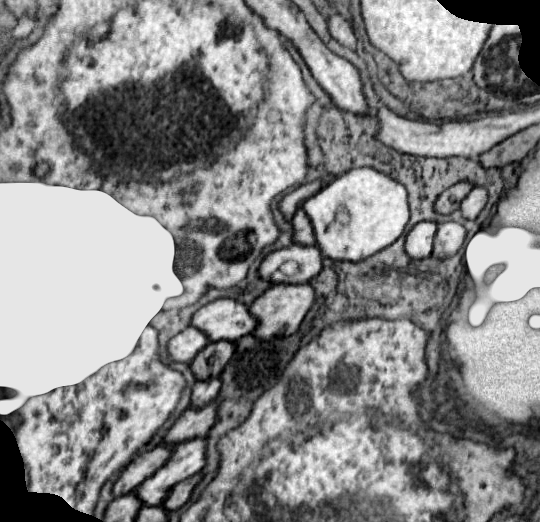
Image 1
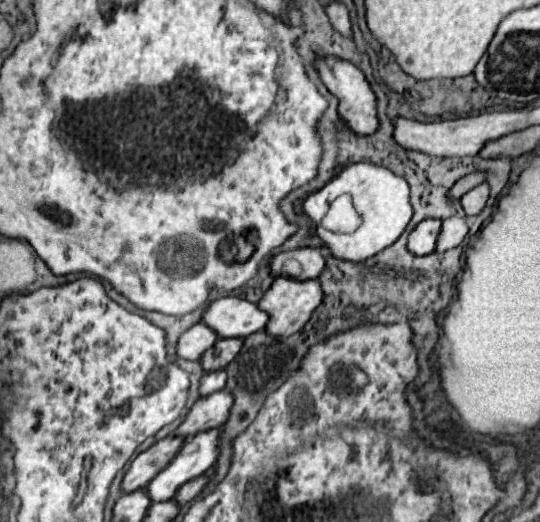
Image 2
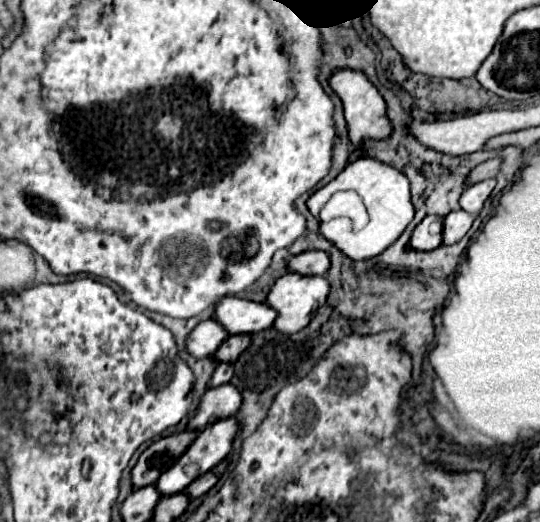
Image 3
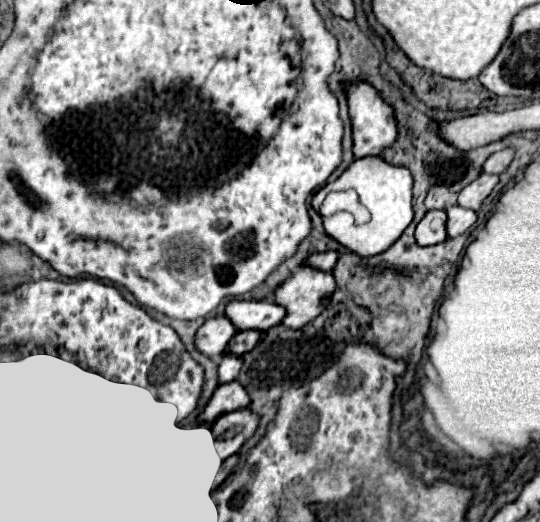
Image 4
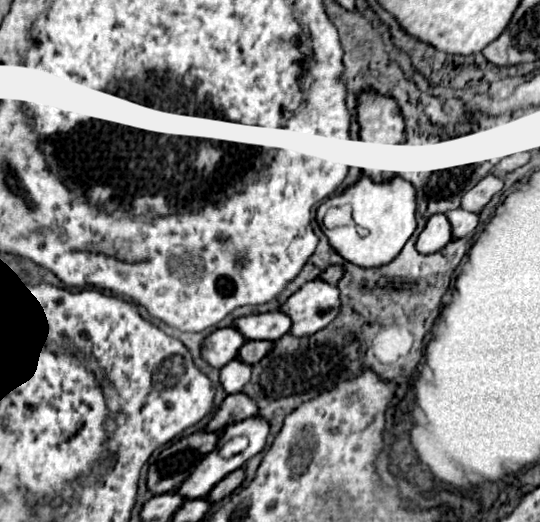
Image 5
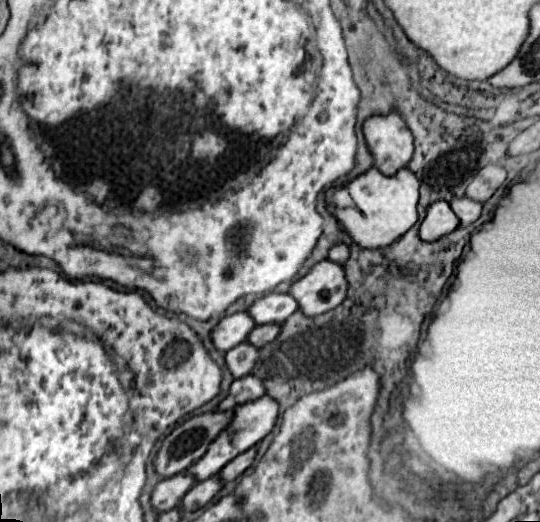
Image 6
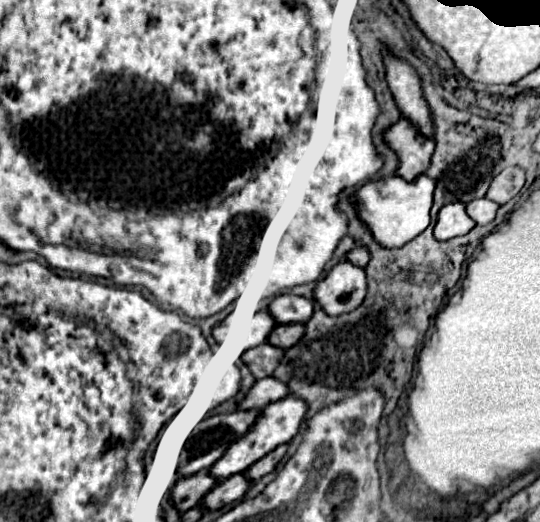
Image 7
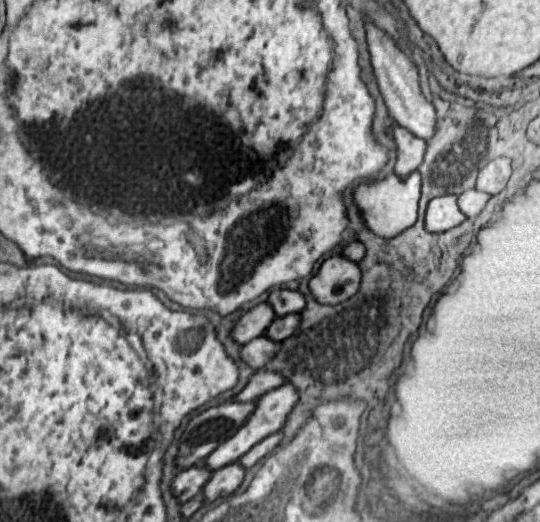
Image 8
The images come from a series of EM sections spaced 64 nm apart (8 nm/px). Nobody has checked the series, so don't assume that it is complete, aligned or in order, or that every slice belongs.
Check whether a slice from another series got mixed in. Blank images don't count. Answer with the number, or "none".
none

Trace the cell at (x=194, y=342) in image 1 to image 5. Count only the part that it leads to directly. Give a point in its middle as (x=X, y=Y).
(x=225, y=344)

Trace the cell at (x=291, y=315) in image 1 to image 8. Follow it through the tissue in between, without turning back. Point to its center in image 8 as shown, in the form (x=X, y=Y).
(x=339, y=279)

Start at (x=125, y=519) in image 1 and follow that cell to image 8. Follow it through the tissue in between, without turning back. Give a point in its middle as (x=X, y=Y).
(x=189, y=483)

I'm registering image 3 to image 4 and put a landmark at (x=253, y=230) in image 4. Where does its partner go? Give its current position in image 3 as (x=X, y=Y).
(x=253, y=230)

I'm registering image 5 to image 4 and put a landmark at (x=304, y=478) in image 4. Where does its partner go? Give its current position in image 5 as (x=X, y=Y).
(x=303, y=489)

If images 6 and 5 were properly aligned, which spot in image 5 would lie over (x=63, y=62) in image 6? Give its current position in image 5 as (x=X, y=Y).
(x=64, y=45)

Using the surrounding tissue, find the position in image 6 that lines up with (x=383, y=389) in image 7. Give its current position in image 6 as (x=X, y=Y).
(x=370, y=384)

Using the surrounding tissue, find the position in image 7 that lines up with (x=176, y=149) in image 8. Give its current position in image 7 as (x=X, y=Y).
(x=166, y=146)

